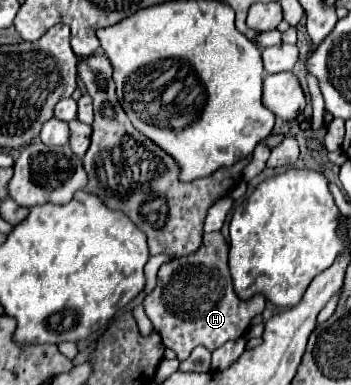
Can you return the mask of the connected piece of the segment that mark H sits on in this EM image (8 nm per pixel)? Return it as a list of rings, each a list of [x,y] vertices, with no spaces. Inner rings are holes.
[[[221,232],[205,234],[199,252],[187,258],[169,260],[159,268],[157,288],[143,300],[145,314],[153,322],[155,332],[159,332],[167,348],[177,352],[179,360],[185,360],[195,346],[215,350],[227,340],[241,338],[251,318],[265,308],[263,296],[253,296],[251,300],[237,298],[229,276],[227,252],[229,244],[223,240]]]

